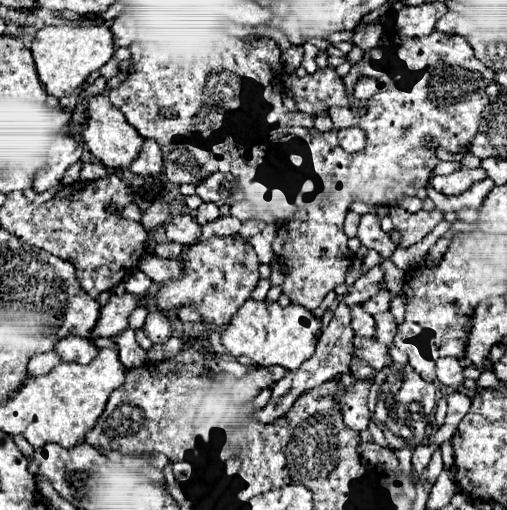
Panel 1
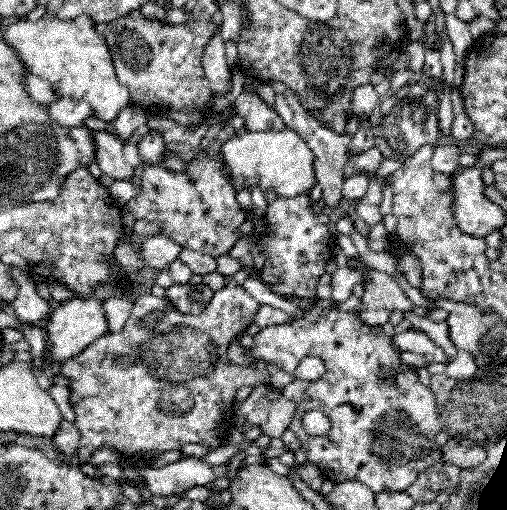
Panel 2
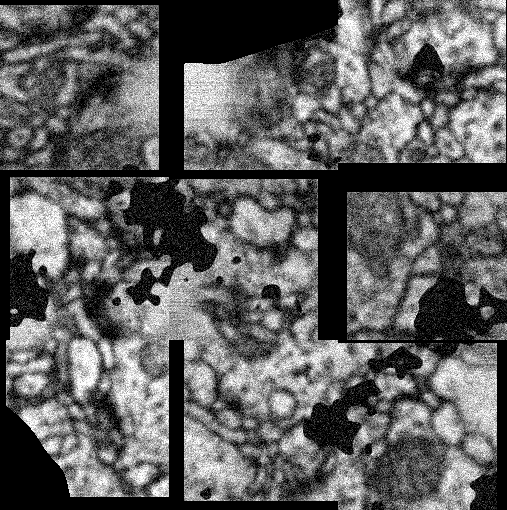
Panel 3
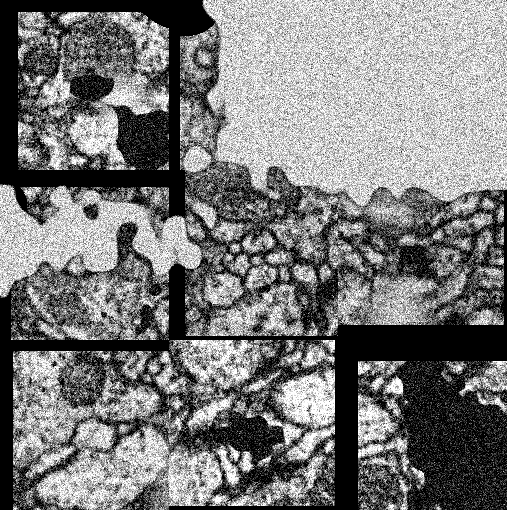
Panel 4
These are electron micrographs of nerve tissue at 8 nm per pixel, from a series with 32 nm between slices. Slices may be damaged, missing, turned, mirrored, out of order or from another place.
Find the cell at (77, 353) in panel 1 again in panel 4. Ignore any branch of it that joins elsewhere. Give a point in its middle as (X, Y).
(92, 433)

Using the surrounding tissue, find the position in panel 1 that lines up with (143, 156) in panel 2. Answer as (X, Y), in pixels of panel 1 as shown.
(151, 318)

